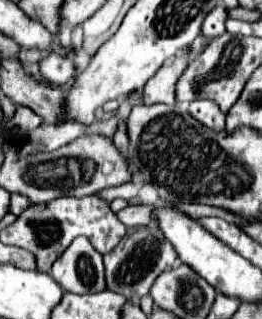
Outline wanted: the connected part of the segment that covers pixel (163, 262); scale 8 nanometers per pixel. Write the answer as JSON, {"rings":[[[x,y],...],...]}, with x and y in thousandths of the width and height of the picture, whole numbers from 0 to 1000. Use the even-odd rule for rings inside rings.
{"rings":[[[523,715],[485,734],[485,746],[469,746],[416,796],[393,803],[408,909],[469,922],[492,940],[538,940],[569,922],[569,903],[592,871],[622,846],[660,834],[668,815],[676,796],[660,790],[660,771],[630,752],[630,740],[615,740],[615,727],[599,727],[599,715]]]}

